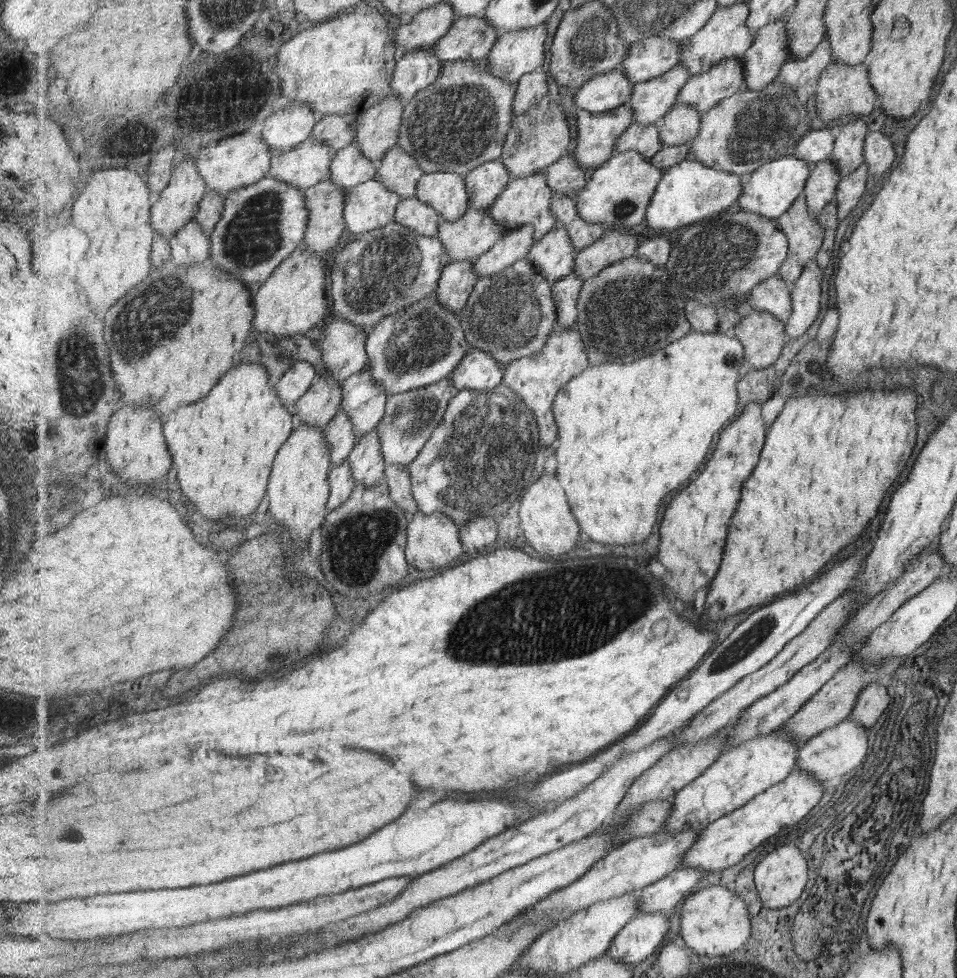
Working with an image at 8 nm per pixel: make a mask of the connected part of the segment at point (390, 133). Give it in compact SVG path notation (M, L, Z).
M393 93L356 116L355 141L361 152L373 162L383 161L388 150L398 144L401 125L404 124L405 106L406 103Z

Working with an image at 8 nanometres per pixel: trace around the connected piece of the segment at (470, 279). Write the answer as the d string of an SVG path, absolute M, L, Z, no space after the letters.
M474 260L450 262L444 268L444 273L439 281L439 288L435 292L437 300L441 302L441 306L448 307L453 312L461 313L479 280L480 275L477 274Z

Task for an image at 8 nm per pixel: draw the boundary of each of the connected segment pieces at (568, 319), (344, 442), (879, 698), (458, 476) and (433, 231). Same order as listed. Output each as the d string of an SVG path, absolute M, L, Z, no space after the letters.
M573 272L553 284L553 298L556 300L558 310L558 325L565 330L576 328L580 311L577 310L577 303L581 291L584 288L585 280L581 280Z
M341 410L338 416L325 428L325 434L328 435L329 447L332 448L332 467L343 464L353 447L360 440L353 430L353 424L347 417L347 412Z
M884 680L866 685L857 698L857 706L853 708L852 714L848 717L855 721L869 726L875 726L881 718L881 712L887 709L889 695Z
M503 384L494 390L465 390L453 397L449 403L448 409L444 414L444 421L435 429L432 437L427 441L425 448L419 453L419 456L410 464L413 478L413 492L420 506L419 510L425 514L437 514L439 510L449 514L459 524L465 526L465 522L473 522L473 518L489 518L489 514L507 514L512 509L513 502L517 502L517 498L521 498L521 494L525 494L525 490L529 490L529 486L533 486L533 482L541 480L541 474L545 474L545 466L549 466L549 450L545 450L545 446L541 442L541 428L538 426L535 412L527 406L525 398L521 398L516 392L509 389L509 386Z
M415 196L414 198L401 200L397 207L395 221L403 226L413 228L419 234L425 236L436 236L442 221L441 214Z

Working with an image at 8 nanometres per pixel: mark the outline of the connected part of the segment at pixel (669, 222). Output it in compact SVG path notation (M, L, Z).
M689 158L664 171L661 184L649 203L647 226L663 232L683 228L693 223L717 216L741 200L746 177L725 170L715 170L703 162Z

